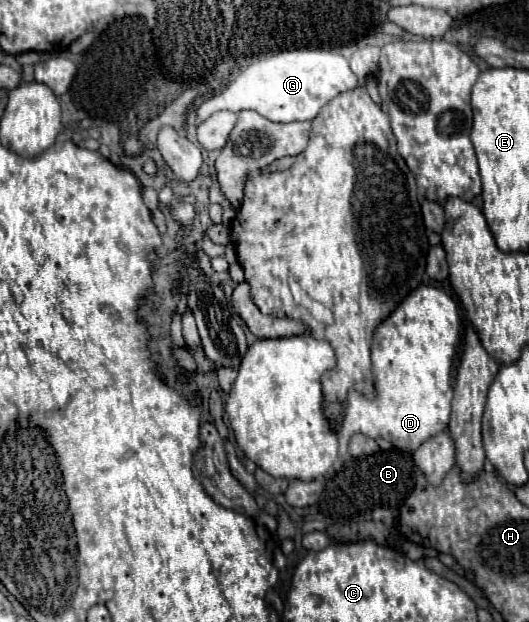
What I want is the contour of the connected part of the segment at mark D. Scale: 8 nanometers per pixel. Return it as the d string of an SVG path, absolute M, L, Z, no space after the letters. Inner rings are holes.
M418 285L410 291L398 307L376 327L372 341L372 375L374 375L374 399L358 391L348 393L348 409L342 425L342 441L348 441L354 433L364 433L372 439L384 437L394 447L404 451L416 451L428 437L444 431L450 421L452 403L452 361L456 355L460 335L460 319L456 303L444 291L432 285Z

